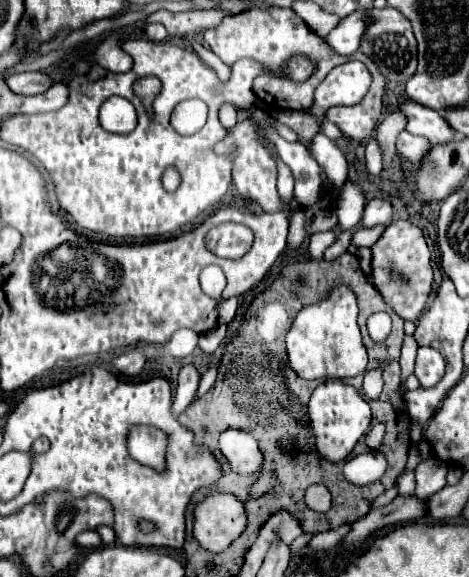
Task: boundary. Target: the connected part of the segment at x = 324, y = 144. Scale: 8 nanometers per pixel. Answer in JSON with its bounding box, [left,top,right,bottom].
[310,134,348,188]

